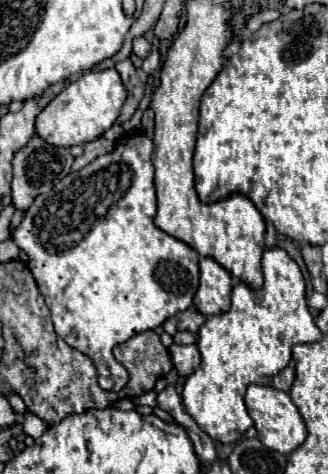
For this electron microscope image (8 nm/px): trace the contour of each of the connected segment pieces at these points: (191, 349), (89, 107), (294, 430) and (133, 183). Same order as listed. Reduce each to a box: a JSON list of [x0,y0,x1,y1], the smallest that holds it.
[[169,344,201,378],[35,68,127,146],[245,384,307,454],[11,134,199,392]]

